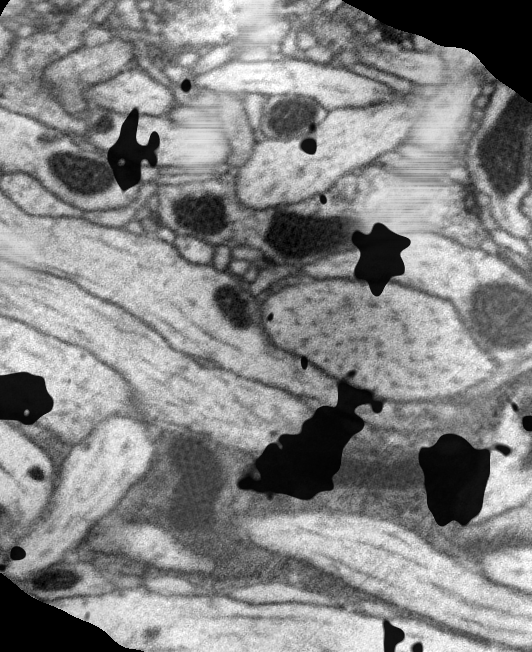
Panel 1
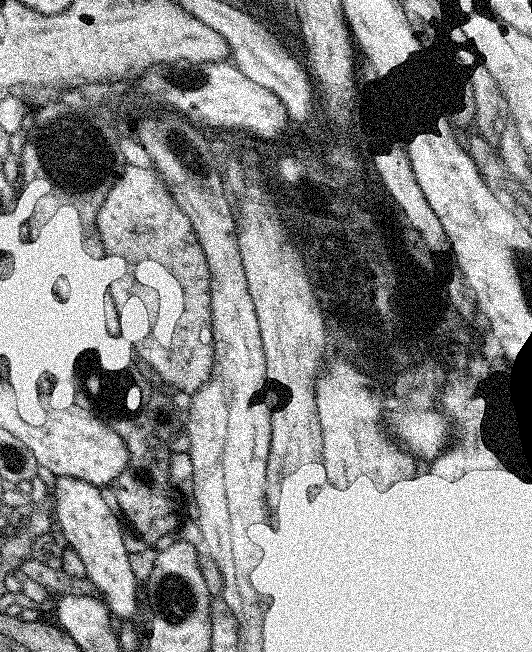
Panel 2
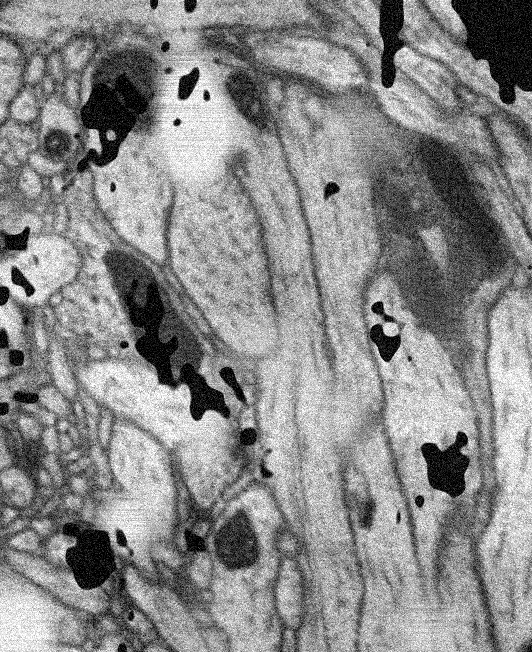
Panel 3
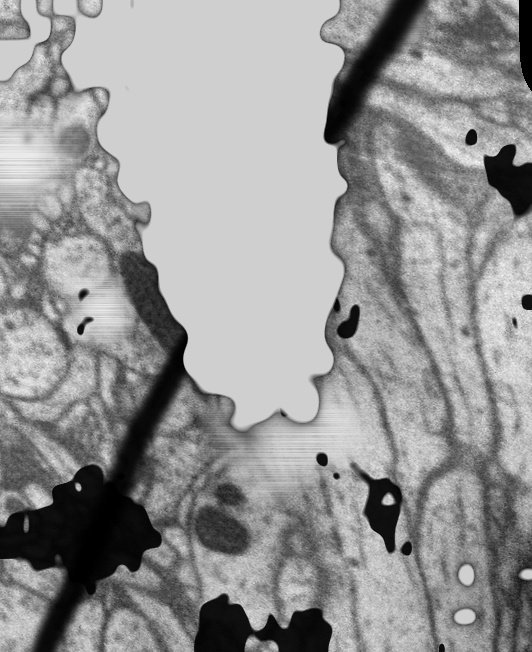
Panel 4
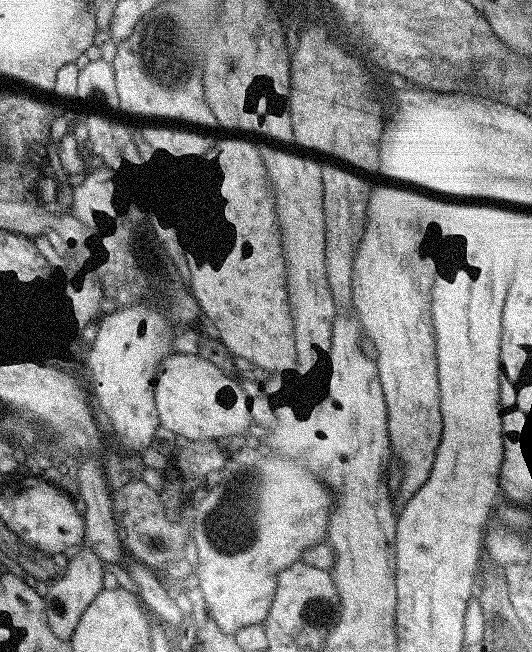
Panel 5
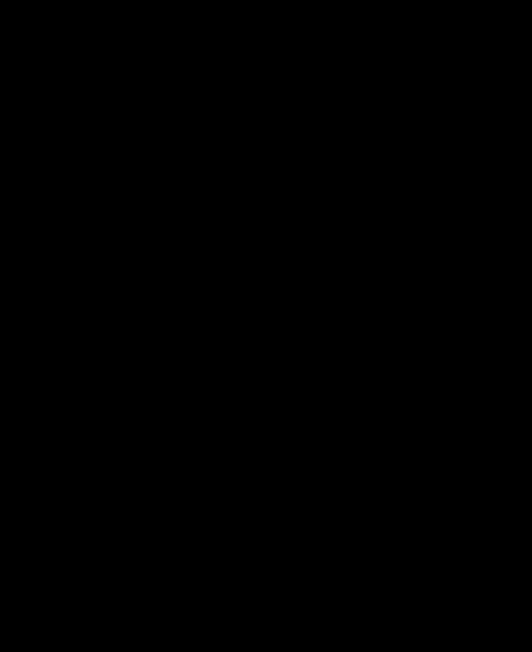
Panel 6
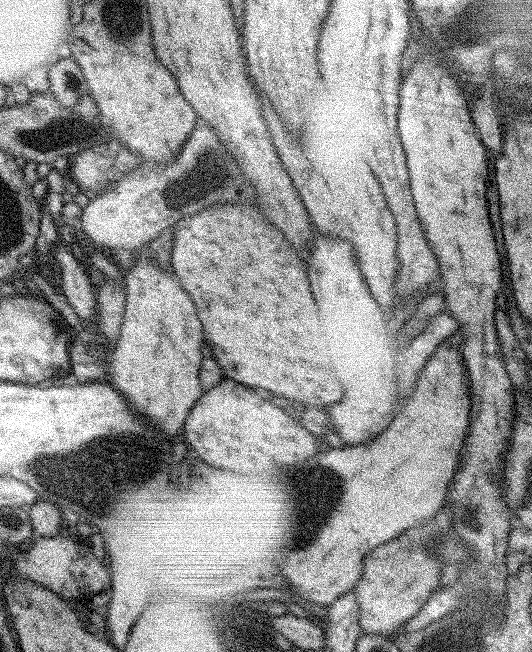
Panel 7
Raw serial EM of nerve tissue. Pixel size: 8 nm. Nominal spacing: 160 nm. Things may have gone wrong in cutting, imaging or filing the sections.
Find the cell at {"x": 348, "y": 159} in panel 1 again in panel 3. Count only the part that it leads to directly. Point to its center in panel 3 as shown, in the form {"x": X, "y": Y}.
{"x": 171, "y": 409}

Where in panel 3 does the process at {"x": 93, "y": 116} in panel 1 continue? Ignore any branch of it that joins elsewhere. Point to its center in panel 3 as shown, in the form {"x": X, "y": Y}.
{"x": 141, "y": 465}

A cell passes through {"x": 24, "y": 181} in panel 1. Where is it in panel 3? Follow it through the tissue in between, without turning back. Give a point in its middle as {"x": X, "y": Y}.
{"x": 289, "y": 591}

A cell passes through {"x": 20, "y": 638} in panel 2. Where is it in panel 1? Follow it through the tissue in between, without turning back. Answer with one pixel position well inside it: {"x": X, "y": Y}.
{"x": 68, "y": 78}

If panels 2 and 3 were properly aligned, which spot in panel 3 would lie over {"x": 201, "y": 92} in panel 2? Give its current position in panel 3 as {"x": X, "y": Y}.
{"x": 263, "y": 48}

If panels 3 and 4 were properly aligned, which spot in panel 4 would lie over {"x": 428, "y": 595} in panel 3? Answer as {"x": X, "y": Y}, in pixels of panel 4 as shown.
{"x": 420, "y": 590}

